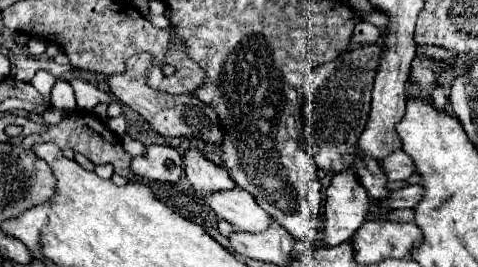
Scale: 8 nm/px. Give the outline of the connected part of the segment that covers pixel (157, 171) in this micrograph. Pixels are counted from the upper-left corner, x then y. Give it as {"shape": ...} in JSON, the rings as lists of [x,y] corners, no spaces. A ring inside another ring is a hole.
{"shape":[[[148,145],[144,155],[132,159],[130,171],[150,181],[176,183],[182,175],[182,157],[170,145]]]}

